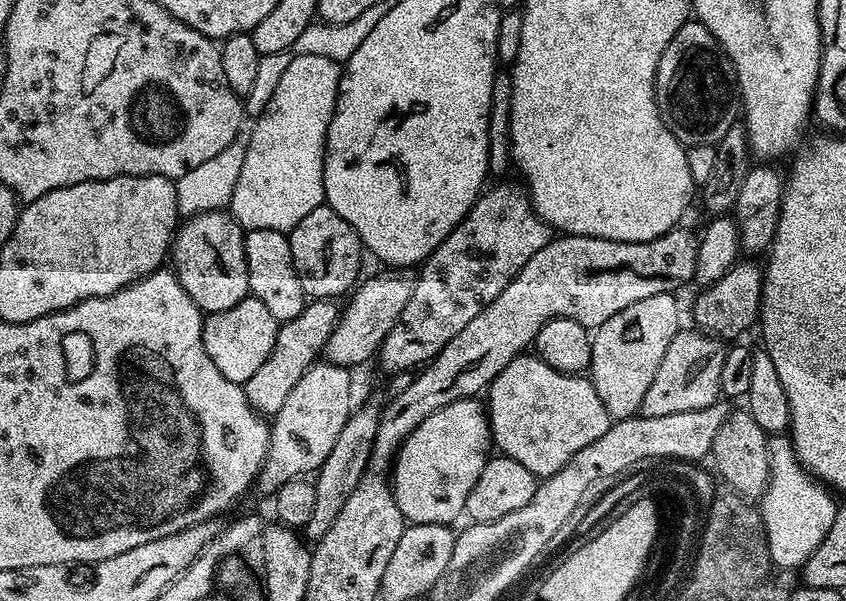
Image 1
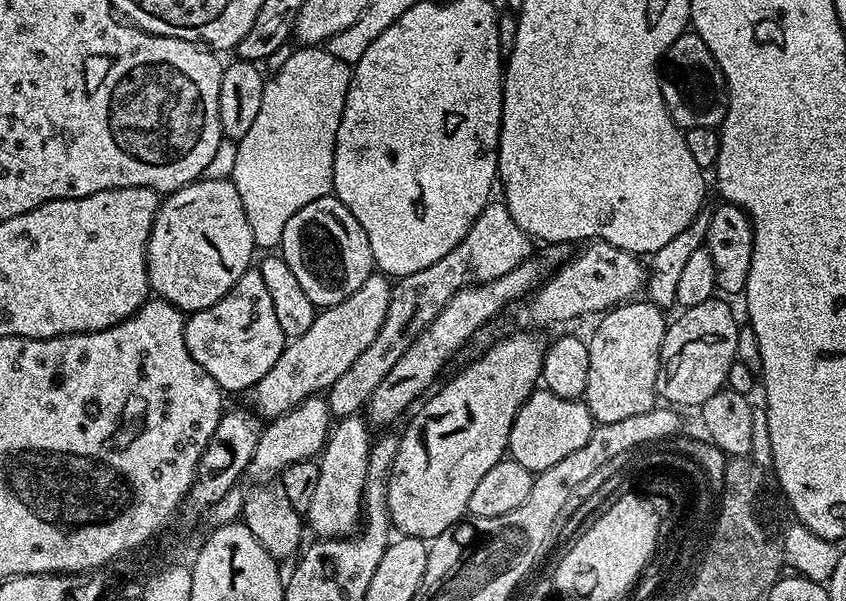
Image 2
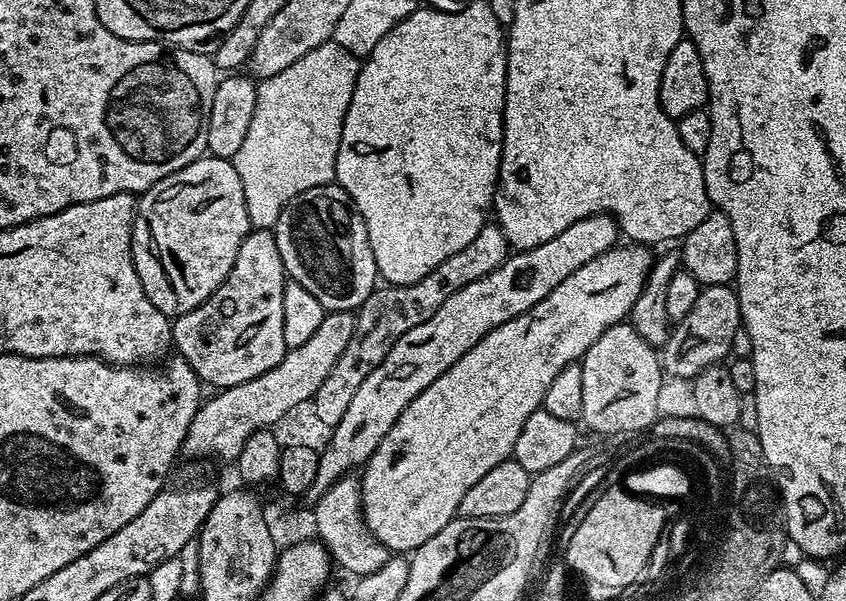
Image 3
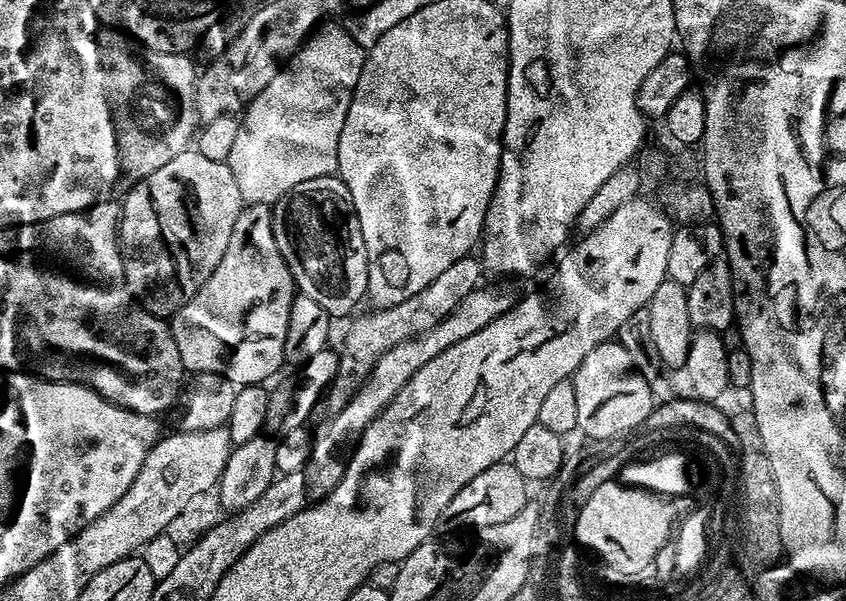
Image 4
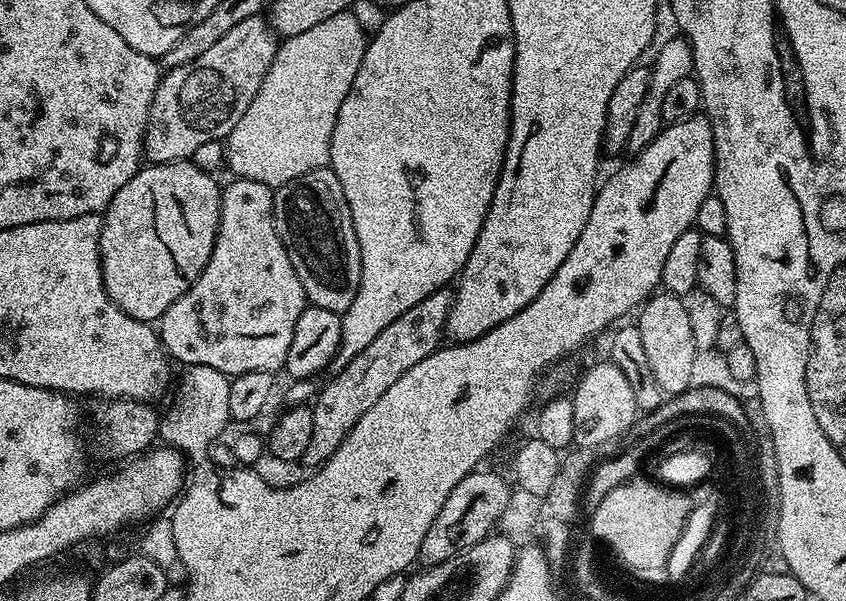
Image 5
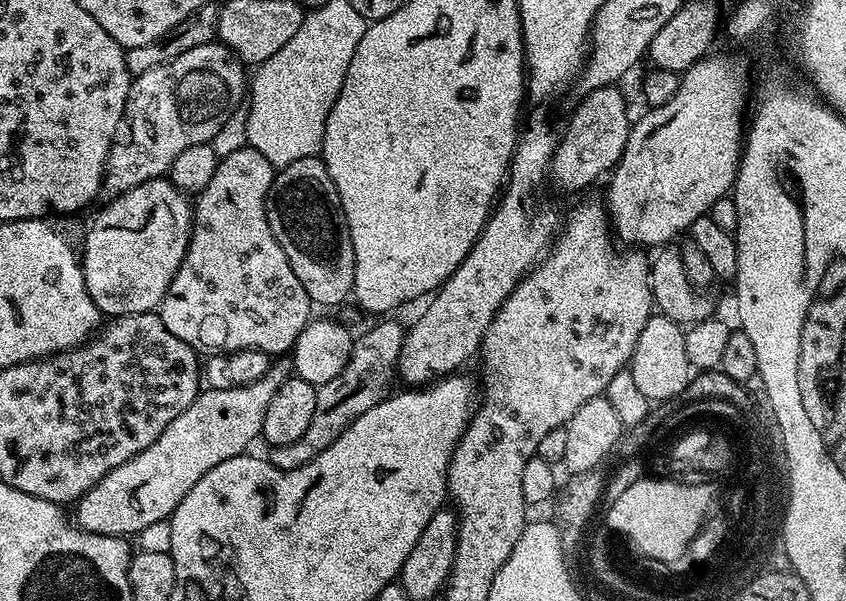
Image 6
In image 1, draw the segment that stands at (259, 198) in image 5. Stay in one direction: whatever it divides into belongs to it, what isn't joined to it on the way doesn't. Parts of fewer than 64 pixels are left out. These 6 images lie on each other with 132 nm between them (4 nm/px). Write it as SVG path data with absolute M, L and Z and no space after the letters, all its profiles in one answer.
M249 294L242 302L238 302L238 306L230 306L230 310L210 312L205 315L202 342L206 346L206 354L210 354L210 362L214 362L214 366L218 366L221 374L230 378L230 382L243 386L257 372L258 366L262 366L262 362L266 362L266 358L270 358L270 354L274 350L277 327L278 321L274 318L274 314L270 314L270 309L262 302L258 302L256 296Z

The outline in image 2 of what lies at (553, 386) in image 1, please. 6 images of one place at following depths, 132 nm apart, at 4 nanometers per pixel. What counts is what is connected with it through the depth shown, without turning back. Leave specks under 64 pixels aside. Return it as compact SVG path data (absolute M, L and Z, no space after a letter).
M537 390L528 395L528 401L516 411L508 438L507 455L533 474L550 470L554 462L574 454L590 442L594 421L583 399L571 400L547 390Z

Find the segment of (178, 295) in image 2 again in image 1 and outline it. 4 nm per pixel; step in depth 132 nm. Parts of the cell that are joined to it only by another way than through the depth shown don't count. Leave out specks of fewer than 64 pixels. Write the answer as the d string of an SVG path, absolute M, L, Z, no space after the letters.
M224 210L189 216L179 225L170 245L170 264L172 260L182 290L194 298L201 312L230 310L249 295L245 235L245 229Z

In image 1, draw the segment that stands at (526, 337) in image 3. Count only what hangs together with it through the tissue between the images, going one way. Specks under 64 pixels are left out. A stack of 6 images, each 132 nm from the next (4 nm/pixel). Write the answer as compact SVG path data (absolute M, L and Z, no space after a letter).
M479 399L450 402L450 406L438 409L426 422L422 422L404 440L396 454L394 467L390 472L392 492L396 495L398 506L402 510L405 521L413 524L447 524L462 516L466 506L466 498L478 482L478 474L482 474L484 463L490 459L492 430L488 422L485 405Z

